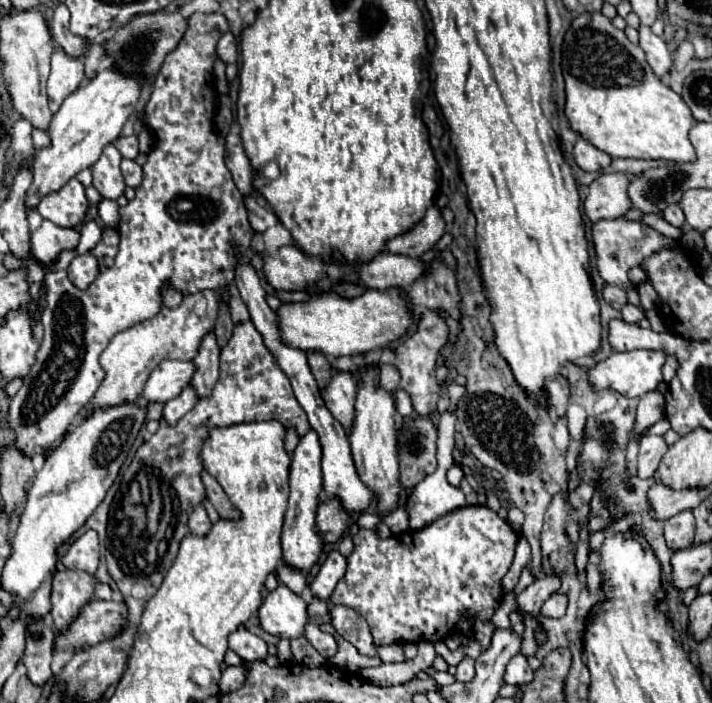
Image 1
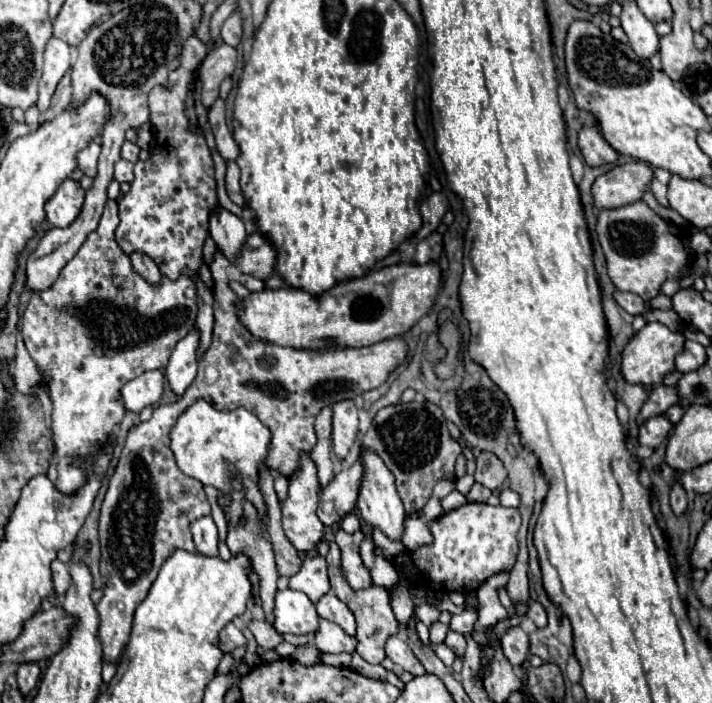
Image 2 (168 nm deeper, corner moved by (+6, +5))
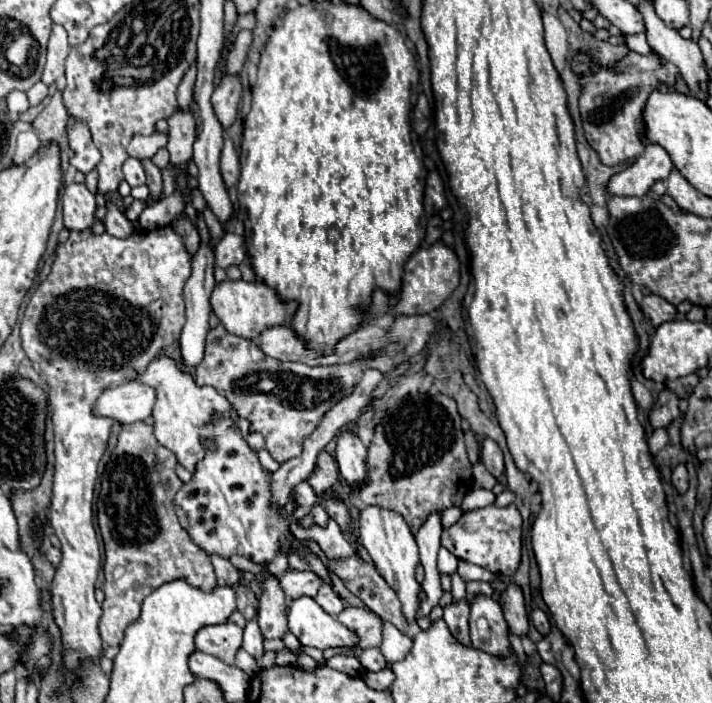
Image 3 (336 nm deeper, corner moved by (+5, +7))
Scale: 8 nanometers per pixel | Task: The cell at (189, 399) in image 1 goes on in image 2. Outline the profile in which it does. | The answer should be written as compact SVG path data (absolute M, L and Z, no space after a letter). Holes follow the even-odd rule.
M192 329L184 339L176 343L176 349L170 355L170 361L166 365L166 379L170 381L170 387L176 395L182 395L196 377L198 345L200 345L200 333Z

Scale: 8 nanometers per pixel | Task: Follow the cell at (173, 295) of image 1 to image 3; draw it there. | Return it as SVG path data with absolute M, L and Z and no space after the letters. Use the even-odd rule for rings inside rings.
M105 201L107 205L107 217L105 217L105 227L109 235L115 235L119 239L127 239L139 231L139 225L129 221L111 201Z

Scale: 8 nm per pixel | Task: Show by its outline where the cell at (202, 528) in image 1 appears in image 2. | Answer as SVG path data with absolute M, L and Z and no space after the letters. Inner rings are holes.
M200 517L192 523L192 535L196 543L196 551L204 557L216 557L218 555L218 531L212 517Z

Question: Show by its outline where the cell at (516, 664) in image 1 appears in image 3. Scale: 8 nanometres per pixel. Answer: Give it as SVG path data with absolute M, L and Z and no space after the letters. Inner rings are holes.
M509 585L499 599L499 605L503 609L505 621L509 625L509 633L521 637L527 635L529 631L529 617L527 617L527 609L525 609L525 601L523 601L523 593L517 585Z

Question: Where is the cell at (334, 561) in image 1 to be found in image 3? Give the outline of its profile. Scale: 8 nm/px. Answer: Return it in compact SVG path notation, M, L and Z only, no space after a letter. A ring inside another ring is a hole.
M287 571L281 579L281 587L287 593L287 597L295 599L301 595L309 595L315 597L317 589L325 583L319 575L315 575L313 571Z

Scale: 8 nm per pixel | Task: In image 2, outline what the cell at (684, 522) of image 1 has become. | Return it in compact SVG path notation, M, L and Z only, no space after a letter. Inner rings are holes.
M674 483L674 485L672 485L670 505L672 505L672 511L674 511L676 515L682 515L682 513L686 511L686 505L688 505L688 501L686 501L686 491L684 491L684 487L682 487L680 483Z

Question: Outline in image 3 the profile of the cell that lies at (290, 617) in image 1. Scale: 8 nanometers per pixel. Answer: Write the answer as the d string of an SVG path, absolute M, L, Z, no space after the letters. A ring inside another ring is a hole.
M297 597L289 605L289 631L309 647L355 647L355 635L333 615L325 613L313 597Z

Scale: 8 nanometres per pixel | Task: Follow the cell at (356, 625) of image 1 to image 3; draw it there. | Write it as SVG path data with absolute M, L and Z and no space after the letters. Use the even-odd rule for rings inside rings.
M323 583L323 585L321 585L315 601L317 601L329 615L337 615L337 613L341 613L341 611L345 609L343 601L333 593L333 589L331 589L329 583Z

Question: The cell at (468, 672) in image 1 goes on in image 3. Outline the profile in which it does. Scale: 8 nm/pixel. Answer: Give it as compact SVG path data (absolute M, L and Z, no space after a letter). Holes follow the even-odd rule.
M463 599L463 601L457 603L457 605L445 607L445 617L443 617L443 619L445 619L451 635L453 635L459 643L469 645L469 625L467 625L469 605L467 605L467 601Z

